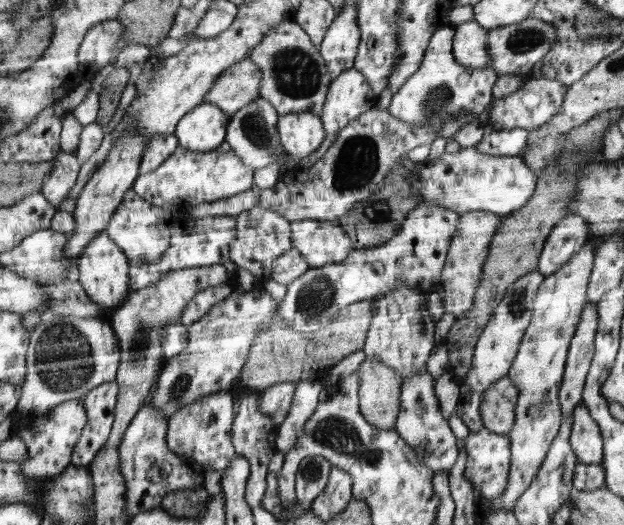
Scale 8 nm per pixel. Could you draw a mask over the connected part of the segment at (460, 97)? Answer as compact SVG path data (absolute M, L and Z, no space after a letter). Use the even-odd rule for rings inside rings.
M446 26L434 32L425 51L425 59L419 70L394 93L388 110L394 117L413 125L439 123L439 137L454 137L462 148L475 146L486 134L486 127L478 117L493 100L493 89L499 75L491 67L464 67L453 56L454 26ZM467 111L474 120L462 123L455 116Z

